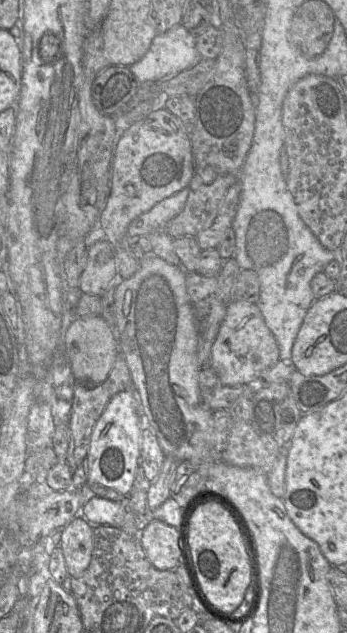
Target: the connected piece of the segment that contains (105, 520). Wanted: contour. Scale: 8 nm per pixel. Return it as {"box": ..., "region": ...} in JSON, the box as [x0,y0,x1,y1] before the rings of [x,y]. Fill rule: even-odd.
{"box":[78,496,123,528],"region":[[[93,496],[83,505],[78,516],[84,517],[94,526],[121,528],[123,509],[120,503]]]}

